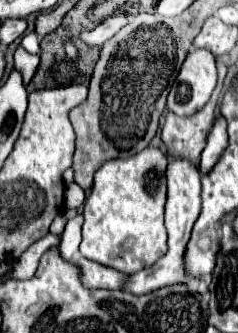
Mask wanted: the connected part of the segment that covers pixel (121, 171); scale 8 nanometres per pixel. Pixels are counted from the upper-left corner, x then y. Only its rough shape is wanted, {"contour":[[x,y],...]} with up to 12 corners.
{"contour":[[161,149],[111,159],[83,257],[133,275],[165,255]]}

